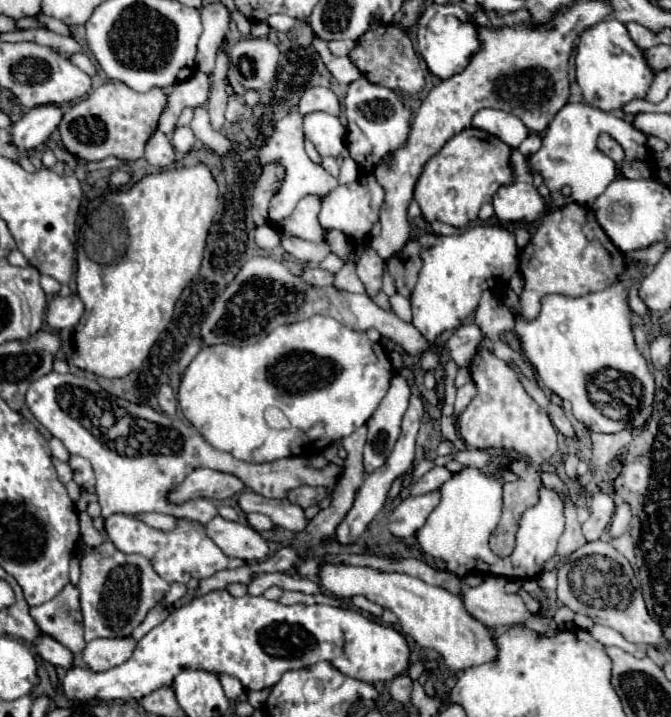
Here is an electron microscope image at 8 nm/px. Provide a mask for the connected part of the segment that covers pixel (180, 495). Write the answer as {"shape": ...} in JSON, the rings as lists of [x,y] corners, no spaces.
{"shape":[[[195,469],[193,473],[189,473],[185,477],[185,481],[181,485],[175,485],[169,491],[169,501],[175,505],[181,505],[185,501],[199,499],[199,497],[227,499],[227,497],[241,493],[243,489],[245,489],[245,485],[229,473],[221,473],[221,471],[213,471],[213,469]]]}

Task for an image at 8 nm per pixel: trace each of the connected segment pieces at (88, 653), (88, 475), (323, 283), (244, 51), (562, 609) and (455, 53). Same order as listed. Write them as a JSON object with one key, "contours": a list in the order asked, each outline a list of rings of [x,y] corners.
{"contours":[[[[133,637],[93,639],[87,643],[83,651],[83,661],[93,671],[107,671],[107,669],[123,665],[131,657],[135,645],[137,641]]],[[[73,455],[73,457],[69,459],[69,465],[71,465],[71,469],[75,471],[75,473],[73,473],[73,479],[75,479],[75,483],[77,483],[81,489],[93,489],[93,487],[95,487],[95,475],[93,475],[93,469],[91,469],[89,461],[85,461],[83,457]]],[[[305,267],[299,277],[305,283],[315,285],[315,287],[327,287],[327,285],[333,283],[333,275],[327,273],[327,271],[323,271],[323,269],[319,269],[319,267]]],[[[247,37],[229,49],[229,81],[241,83],[245,89],[265,87],[277,71],[279,49],[267,37]]],[[[559,605],[557,613],[555,613],[555,623],[561,631],[569,631],[569,629],[575,629],[575,623],[573,623],[573,611],[565,605]]],[[[427,3],[417,21],[417,37],[421,57],[425,59],[429,71],[439,79],[449,79],[461,73],[469,65],[471,57],[481,49],[481,39],[475,21],[459,5]]]]}

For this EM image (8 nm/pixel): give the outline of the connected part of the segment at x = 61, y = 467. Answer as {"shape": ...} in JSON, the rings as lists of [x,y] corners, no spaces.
{"shape":[[[52,457],[51,459],[53,461],[53,465],[55,465],[59,480],[64,484],[67,484],[69,481],[71,481],[72,480],[72,471],[70,469],[68,463],[61,462],[58,459],[56,459],[55,457]]]}

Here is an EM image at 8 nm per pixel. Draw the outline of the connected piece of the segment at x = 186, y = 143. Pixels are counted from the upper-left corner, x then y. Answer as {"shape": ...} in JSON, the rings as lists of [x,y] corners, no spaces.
{"shape":[[[175,127],[173,137],[171,137],[171,145],[179,153],[189,153],[197,145],[197,139],[195,139],[195,135],[193,135],[193,131],[189,127]]]}

